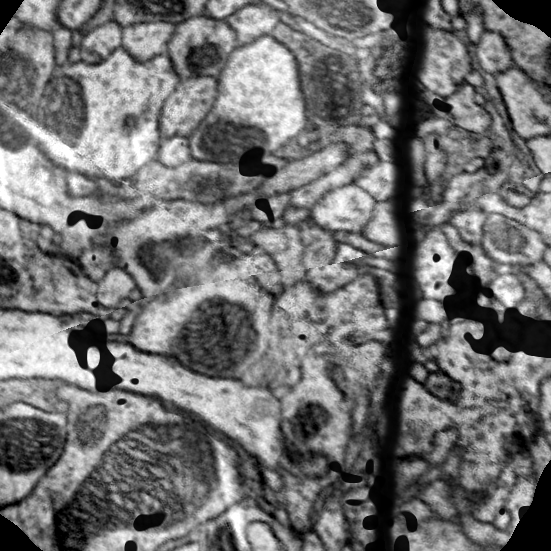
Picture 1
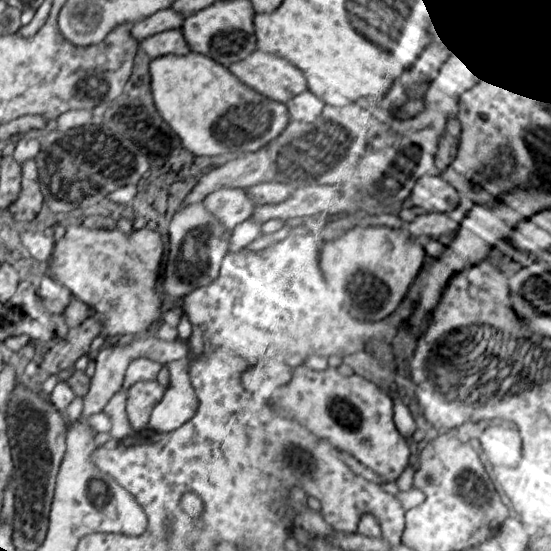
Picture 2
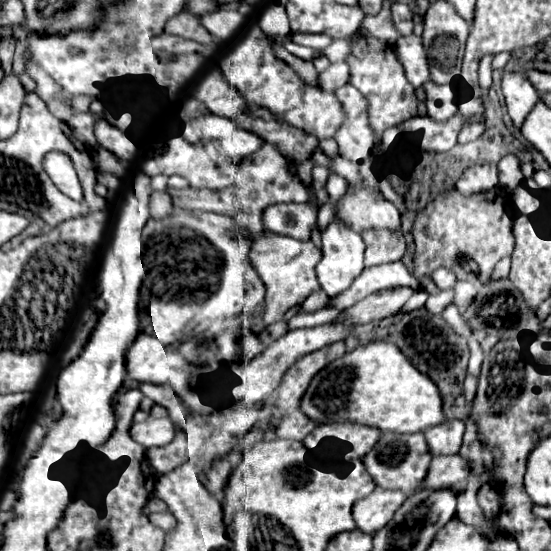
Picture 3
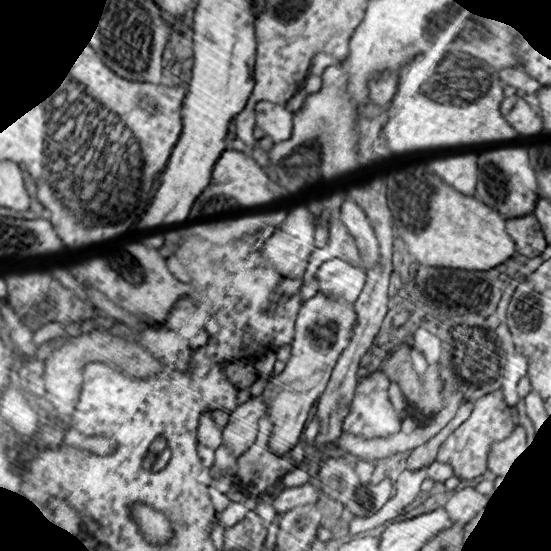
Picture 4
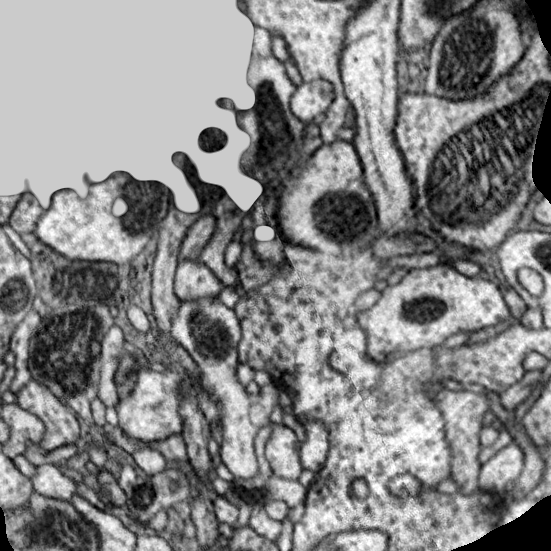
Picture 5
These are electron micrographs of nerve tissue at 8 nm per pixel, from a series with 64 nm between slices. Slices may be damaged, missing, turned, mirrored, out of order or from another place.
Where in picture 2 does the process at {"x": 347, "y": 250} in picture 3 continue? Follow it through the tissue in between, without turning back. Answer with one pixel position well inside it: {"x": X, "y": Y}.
{"x": 230, "y": 206}

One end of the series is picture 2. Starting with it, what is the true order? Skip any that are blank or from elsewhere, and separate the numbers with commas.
2, 5, 4, 1, 3

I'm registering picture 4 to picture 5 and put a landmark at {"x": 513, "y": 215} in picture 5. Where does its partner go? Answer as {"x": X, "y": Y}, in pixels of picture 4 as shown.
{"x": 55, "y": 204}

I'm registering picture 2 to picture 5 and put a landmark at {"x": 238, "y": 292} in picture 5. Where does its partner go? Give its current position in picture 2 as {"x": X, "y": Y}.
{"x": 239, "y": 256}

